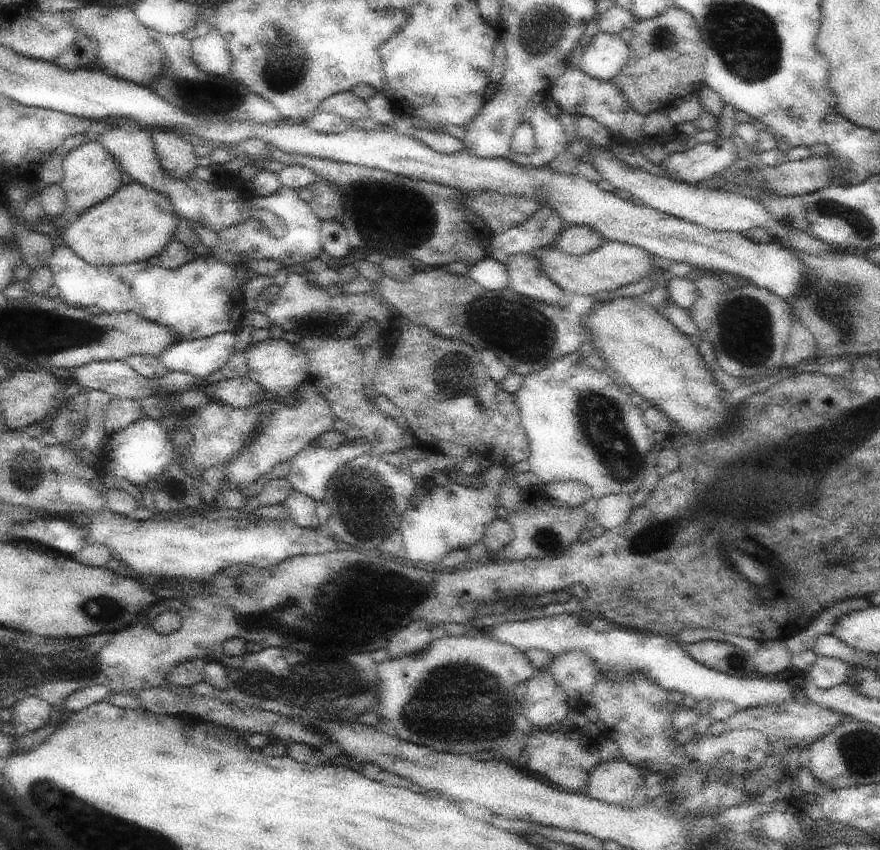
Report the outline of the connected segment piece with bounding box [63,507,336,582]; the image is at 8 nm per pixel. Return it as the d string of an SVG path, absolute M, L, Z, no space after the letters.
M102 508L98 514L65 514L63 518L70 520L73 525L84 529L88 545L100 543L106 546L113 558L122 560L125 566L132 568L137 576L182 576L188 580L212 581L222 570L232 565L252 565L254 567L273 567L283 560L296 555L329 553L336 548L334 538L322 536L316 529L301 527L292 519L268 520L256 519L254 524L248 520L233 518L230 513L219 515L188 516L188 518L148 518L148 520L134 520L128 516L120 516Z

